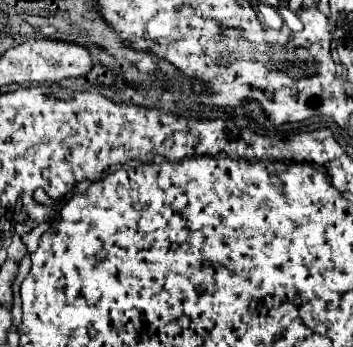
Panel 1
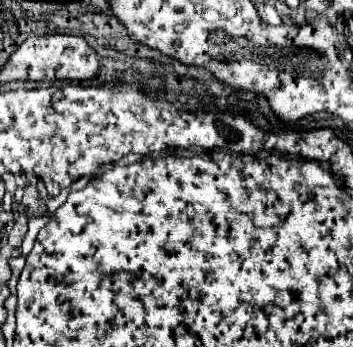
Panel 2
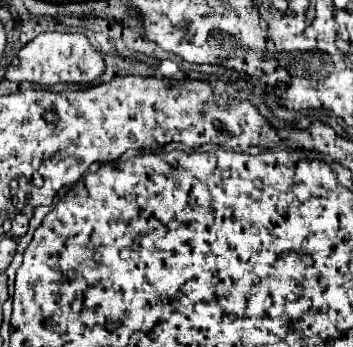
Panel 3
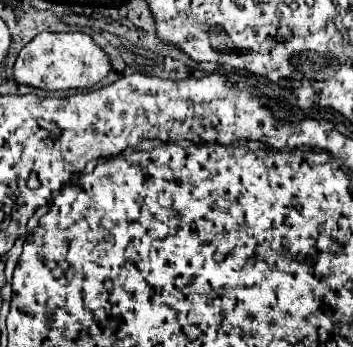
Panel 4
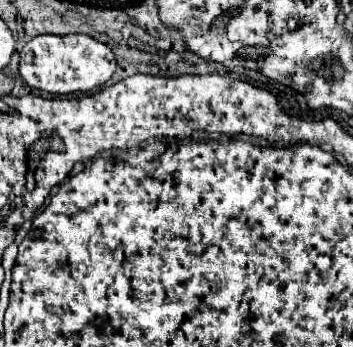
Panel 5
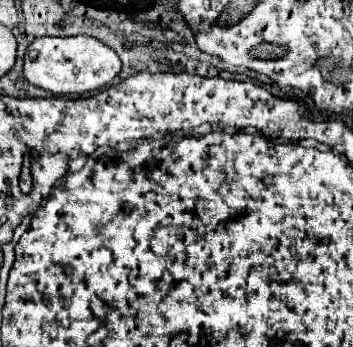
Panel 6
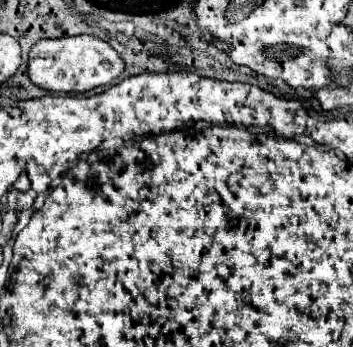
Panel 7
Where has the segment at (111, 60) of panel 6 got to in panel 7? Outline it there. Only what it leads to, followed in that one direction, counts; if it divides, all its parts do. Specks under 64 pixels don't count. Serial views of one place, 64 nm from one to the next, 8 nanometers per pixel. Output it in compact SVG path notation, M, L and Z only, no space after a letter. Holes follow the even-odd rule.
M64 36L56 40L40 40L30 50L28 76L50 92L86 92L96 86L114 82L124 72L124 60L104 40L96 36Z

